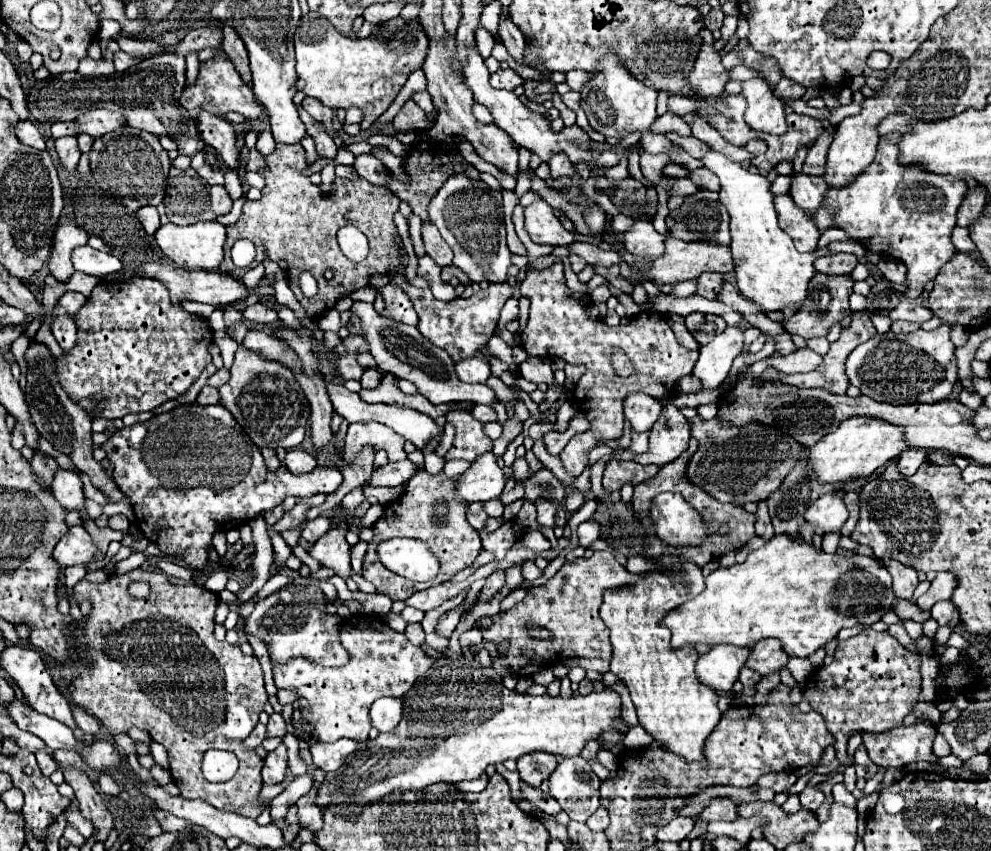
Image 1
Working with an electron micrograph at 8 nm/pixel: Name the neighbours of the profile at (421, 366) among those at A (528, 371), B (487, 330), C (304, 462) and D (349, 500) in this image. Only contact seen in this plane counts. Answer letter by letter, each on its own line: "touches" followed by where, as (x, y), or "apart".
A: apart
B: touches (434, 344)
C: apart
D: apart

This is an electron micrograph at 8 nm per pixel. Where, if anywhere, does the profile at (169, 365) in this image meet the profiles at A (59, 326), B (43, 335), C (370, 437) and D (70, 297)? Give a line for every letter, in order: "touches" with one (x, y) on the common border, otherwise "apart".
A: touches (75, 336)
B: touches (61, 356)
C: apart
D: touches (80, 307)

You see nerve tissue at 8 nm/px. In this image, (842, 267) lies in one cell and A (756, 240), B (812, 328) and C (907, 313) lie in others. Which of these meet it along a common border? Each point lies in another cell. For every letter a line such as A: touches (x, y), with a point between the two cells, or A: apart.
A: touches (817, 258)
B: touches (832, 275)
C: apart

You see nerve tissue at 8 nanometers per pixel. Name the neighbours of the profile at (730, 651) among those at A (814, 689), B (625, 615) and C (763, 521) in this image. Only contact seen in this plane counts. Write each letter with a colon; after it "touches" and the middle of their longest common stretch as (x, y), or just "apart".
A: apart
B: touches (702, 682)
C: apart

